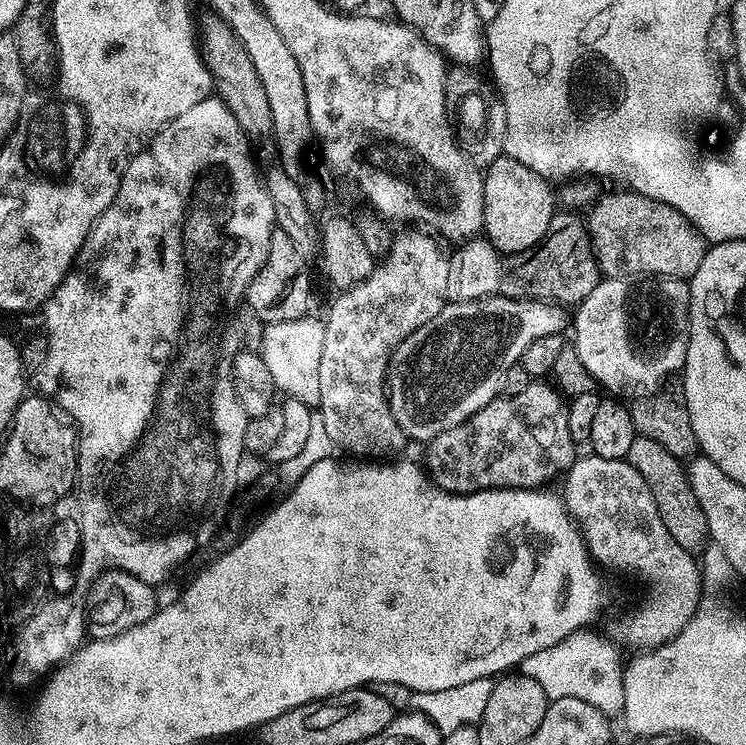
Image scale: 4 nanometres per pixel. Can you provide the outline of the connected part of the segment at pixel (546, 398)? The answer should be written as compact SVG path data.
M530 382L526 386L526 390L522 390L522 394L514 394L513 396L505 396L503 394L496 397L486 406L482 406L482 410L478 410L466 422L462 422L458 426L454 426L450 430L446 430L442 434L438 434L438 438L427 441L428 448L428 464L426 463L427 475L432 477L432 480L442 490L447 492L456 492L459 496L465 496L471 492L489 492L491 488L539 488L543 489L552 479L563 477L571 468L576 460L575 444L570 438L570 426L568 425L568 414L566 411L565 401L556 391L555 387L548 382Z

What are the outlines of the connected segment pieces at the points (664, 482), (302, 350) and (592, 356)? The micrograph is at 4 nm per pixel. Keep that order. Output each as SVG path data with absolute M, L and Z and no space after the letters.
M639 434L630 442L627 462L642 474L646 486L650 486L650 494L654 494L654 506L658 506L658 514L662 514L662 523L670 530L670 538L682 546L682 550L693 554L703 553L710 537L706 526L706 514L702 514L702 506L698 498L694 498L694 490L690 490L690 482L685 465L662 442L654 442L654 438L646 438Z
M309 314L290 322L264 324L264 333L261 334L258 345L260 357L266 362L270 375L274 377L277 389L287 399L309 406L316 406L319 402L318 368L322 359L325 330L325 321L320 318L315 320L314 316Z
M649 276L647 278L604 278L599 284L594 286L594 290L590 290L590 294L582 301L574 312L574 328L576 324L576 341L574 347L578 358L582 360L582 366L586 366L586 370L592 375L593 381L605 393L611 394L616 398L628 398L624 396L632 396L631 398L643 398L659 393L661 391L660 383L667 376L672 376L681 371L684 367L684 359L686 358L686 350L688 349L688 310L690 306L690 290L688 289L689 281L684 278L676 279L671 276Z

